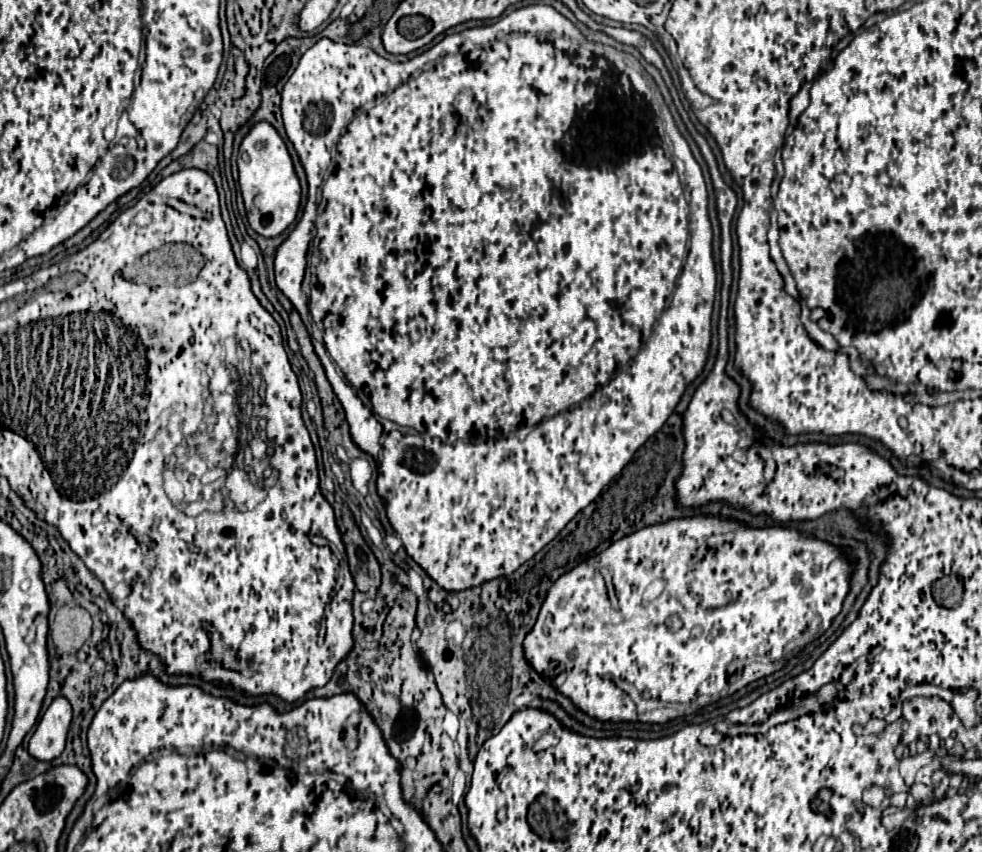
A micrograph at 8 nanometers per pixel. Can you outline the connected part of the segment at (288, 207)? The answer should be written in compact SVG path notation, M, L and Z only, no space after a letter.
M268 121L252 125L242 139L238 149L238 175L250 227L264 237L280 235L298 215L300 183L282 137Z

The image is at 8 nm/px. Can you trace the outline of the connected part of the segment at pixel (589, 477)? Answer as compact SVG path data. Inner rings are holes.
M544 3L514 9L510 15L500 17L492 25L480 25L480 27L466 29L462 33L446 35L434 47L430 47L428 51L408 59L406 63L392 63L392 61L380 57L378 53L374 53L372 49L358 43L334 43L334 41L324 37L302 55L294 75L288 79L288 83L282 89L280 109L282 109L284 129L286 129L288 139L292 141L298 157L300 157L300 163L302 163L304 171L306 171L308 199L312 201L312 203L306 205L304 217L300 219L296 229L286 239L288 243L306 243L308 247L310 247L310 241L312 241L310 309L308 309L308 297L302 291L304 273L276 273L276 285L292 301L292 305L296 307L298 313L320 311L324 315L324 323L322 323L324 347L326 347L328 355L332 357L332 361L336 363L336 367L342 371L342 379L344 379L344 389L334 391L334 393L336 393L336 397L340 399L340 403L346 411L346 421L350 425L352 441L364 453L368 453L378 465L376 491L378 491L380 499L386 505L386 517L388 517L390 525L394 527L396 535L402 539L402 545L404 545L406 553L446 591L464 591L464 589L470 589L470 587L478 587L486 581L492 581L496 577L512 575L520 565L524 565L528 559L532 559L544 545L548 545L574 519L574 515L578 511L582 511L586 505L590 505L590 501L594 501L600 495L600 491L630 463L630 459L634 457L638 447L644 445L646 439L650 439L666 423L666 417L670 417L670 413L676 409L676 405L680 403L686 387L704 371L704 365L708 361L710 343L712 343L712 307L714 307L714 297L716 297L716 263L714 263L714 257L712 257L712 235L714 233L712 233L712 223L710 223L710 215L708 215L708 191L706 191L706 183L704 183L700 165L692 157L686 139L680 135L680 131L674 131L674 153L686 165L684 185L686 185L686 189L690 191L690 197L692 197L692 203L690 203L690 233L688 233L688 201L684 197L682 181L680 181L672 161L666 157L666 153L662 149L662 141L656 133L656 125L652 121L652 115L648 115L648 105L646 105L646 95L648 93L650 93L650 85L638 69L626 67L624 71L618 71L618 67L612 65L612 61L608 61L606 57L594 53L594 43L590 43L568 17L560 15L552 5L544 5ZM566 149L580 149L584 159L568 159ZM688 235L690 235L690 251L688 251L688 259L684 263ZM376 415L396 423L400 429L386 433L382 423L376 419Z

